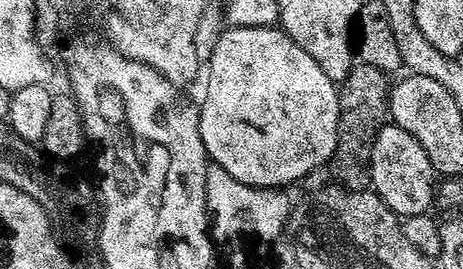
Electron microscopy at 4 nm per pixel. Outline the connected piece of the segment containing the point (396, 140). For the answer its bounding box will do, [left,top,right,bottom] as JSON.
[370,124,438,219]

